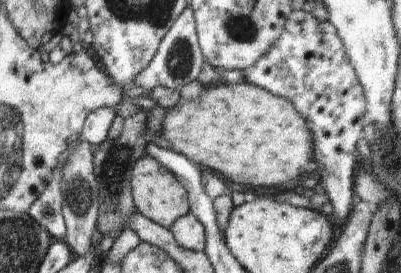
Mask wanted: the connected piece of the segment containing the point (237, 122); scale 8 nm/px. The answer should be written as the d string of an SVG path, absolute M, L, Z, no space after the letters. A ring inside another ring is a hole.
M222 82L206 87L196 100L180 99L178 106L164 118L160 136L170 142L171 150L184 154L198 167L210 168L230 182L258 188L272 188L303 178L307 175L306 165L314 162L314 140L306 118L298 114L290 100L248 82L236 85Z

